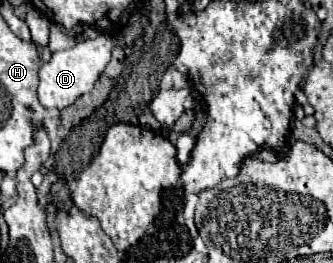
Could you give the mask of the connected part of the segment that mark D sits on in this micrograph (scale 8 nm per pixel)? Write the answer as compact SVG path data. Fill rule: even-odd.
M98 35L96 39L82 41L70 49L52 53L52 59L44 63L38 71L38 99L46 109L64 109L72 105L84 93L90 93L104 67L110 61L110 51L114 47L114 39L110 35Z

